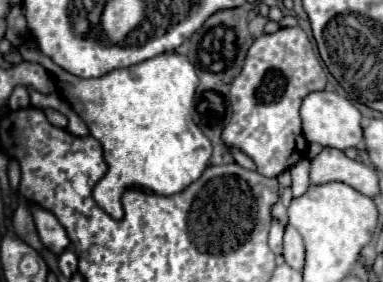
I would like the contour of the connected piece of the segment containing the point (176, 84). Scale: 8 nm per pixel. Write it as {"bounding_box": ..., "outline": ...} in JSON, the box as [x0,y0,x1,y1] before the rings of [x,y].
{"bounding_box":[21,40,211,218],"outline":[[[27,40],[21,46],[21,54],[27,62],[41,64],[55,76],[61,96],[71,104],[75,114],[85,120],[91,136],[101,142],[109,172],[95,186],[93,198],[111,218],[123,218],[121,194],[127,188],[143,186],[139,190],[171,196],[197,180],[209,164],[211,142],[192,118],[199,78],[185,54],[159,54],[131,68],[115,68],[99,78],[69,74],[45,56],[35,40]]]}

